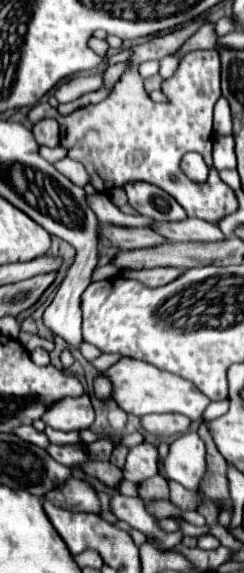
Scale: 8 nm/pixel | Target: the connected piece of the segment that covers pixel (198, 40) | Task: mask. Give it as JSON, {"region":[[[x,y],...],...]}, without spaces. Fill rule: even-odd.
{"region":[[[207,21],[193,37],[189,37],[187,43],[175,55],[183,57],[183,53],[189,53],[195,49],[217,49],[217,33],[215,33],[215,25],[211,21]]]}

